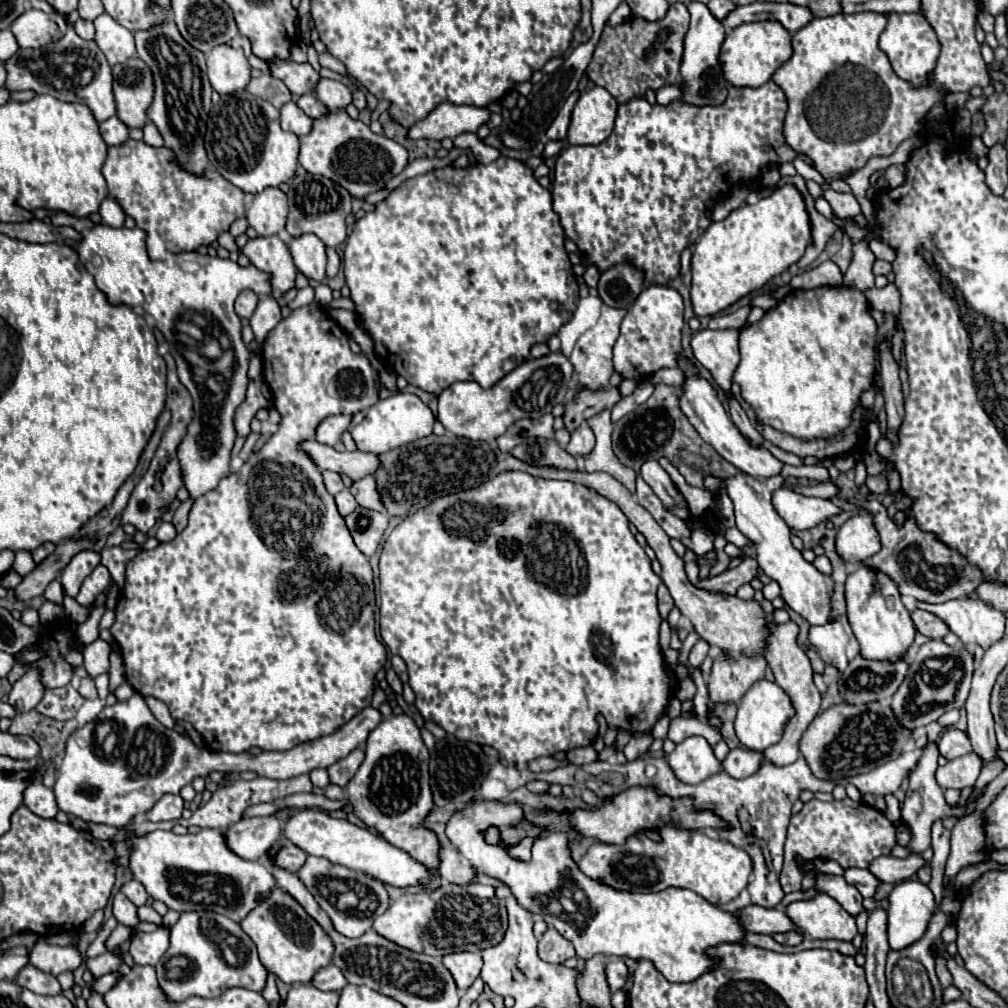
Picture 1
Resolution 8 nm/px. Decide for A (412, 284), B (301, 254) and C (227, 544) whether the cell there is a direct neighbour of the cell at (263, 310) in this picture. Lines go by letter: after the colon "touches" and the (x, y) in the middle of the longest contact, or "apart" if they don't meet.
A: apart
B: apart
C: touches (267, 336)

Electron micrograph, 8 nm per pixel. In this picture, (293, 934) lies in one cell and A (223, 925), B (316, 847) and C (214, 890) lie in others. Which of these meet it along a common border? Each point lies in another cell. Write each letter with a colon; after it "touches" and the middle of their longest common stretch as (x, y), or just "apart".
A: touches (255, 946)
B: apart
C: touches (258, 905)

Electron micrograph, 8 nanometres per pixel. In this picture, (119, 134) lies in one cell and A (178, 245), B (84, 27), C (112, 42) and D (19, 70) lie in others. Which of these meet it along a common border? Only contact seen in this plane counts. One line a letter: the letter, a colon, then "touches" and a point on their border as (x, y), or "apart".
A: touches (119, 144)
B: apart
C: apart
D: touches (107, 118)

